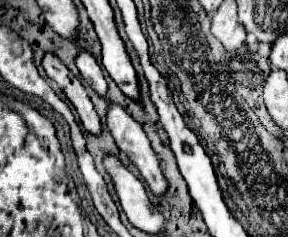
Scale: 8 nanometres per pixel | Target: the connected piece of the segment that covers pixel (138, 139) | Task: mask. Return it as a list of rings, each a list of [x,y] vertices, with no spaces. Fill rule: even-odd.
[[[109,104],[107,108],[107,128],[111,130],[121,152],[129,156],[129,160],[137,166],[141,176],[145,178],[149,190],[155,196],[165,196],[167,178],[159,168],[159,158],[153,152],[143,126],[133,120],[119,104]]]

